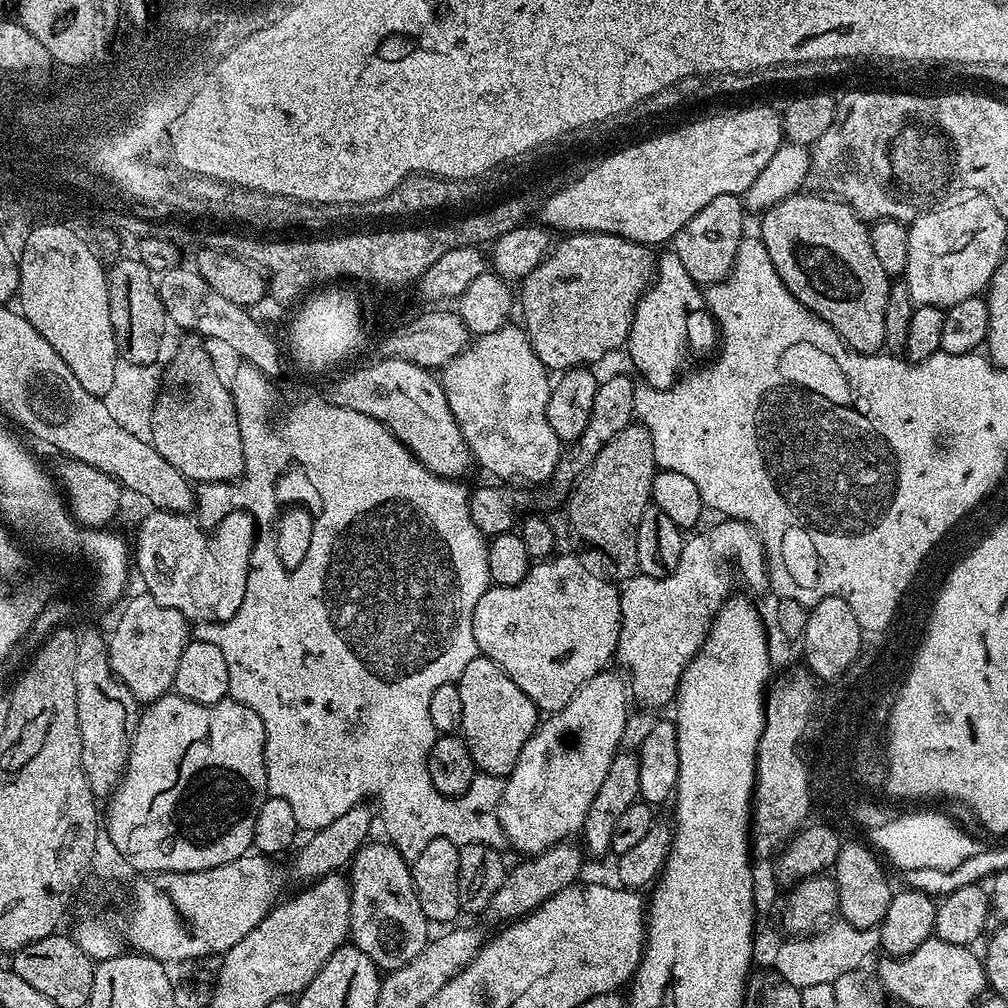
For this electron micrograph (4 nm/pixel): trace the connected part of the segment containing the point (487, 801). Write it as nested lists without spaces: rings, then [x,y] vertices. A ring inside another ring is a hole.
[[[241,366],[236,377],[230,380],[232,397],[236,403],[238,426],[242,434],[244,460],[250,460],[254,466],[262,464],[278,464],[278,436],[280,436],[280,492],[284,492],[284,501],[288,506],[296,506],[303,512],[310,513],[307,519],[311,528],[308,551],[308,576],[304,580],[284,580],[280,577],[280,604],[266,602],[264,598],[243,598],[242,606],[234,618],[223,622],[200,622],[195,625],[195,639],[210,642],[222,650],[226,658],[226,670],[230,670],[230,686],[228,696],[239,704],[250,706],[258,718],[264,723],[264,761],[268,775],[268,796],[277,796],[290,802],[294,810],[294,818],[305,833],[311,834],[321,828],[330,826],[337,818],[342,818],[351,808],[363,804],[369,798],[376,796],[380,803],[378,816],[384,819],[388,827],[387,839],[400,851],[406,861],[414,861],[422,850],[434,838],[450,838],[457,846],[466,844],[489,844],[500,850],[505,847],[504,831],[500,825],[498,806],[504,793],[504,780],[498,776],[487,777],[488,788],[473,786],[461,796],[442,796],[434,790],[434,782],[430,782],[428,755],[432,749],[434,733],[430,722],[430,694],[443,684],[456,684],[462,670],[470,666],[470,662],[478,655],[472,629],[474,606],[478,606],[478,598],[490,587],[488,578],[488,540],[474,526],[474,518],[470,518],[468,498],[469,489],[463,488],[459,479],[448,479],[436,476],[422,461],[412,453],[406,444],[401,443],[392,435],[391,429],[378,420],[364,419],[353,412],[344,412],[336,408],[301,407],[289,413],[289,417],[276,416],[276,385],[271,379],[251,366]]]

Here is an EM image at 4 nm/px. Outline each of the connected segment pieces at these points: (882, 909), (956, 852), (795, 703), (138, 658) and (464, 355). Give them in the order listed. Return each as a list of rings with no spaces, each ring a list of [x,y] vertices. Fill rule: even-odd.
[[[845,839],[838,850],[834,865],[836,906],[841,921],[856,928],[875,928],[884,920],[894,888],[888,885],[888,876],[884,873],[885,865],[881,857],[867,843],[861,843]]]
[[[935,810],[930,816],[911,816],[880,828],[870,844],[889,865],[892,863],[894,867],[900,868],[901,873],[917,869],[950,871],[982,851],[982,844],[971,836],[973,833],[965,831],[950,817],[943,816],[942,811]]]
[[[803,667],[800,668],[786,673],[777,684],[775,681],[766,696],[764,729],[756,747],[756,791],[750,817],[750,840],[755,855],[757,852],[760,856],[771,857],[779,853],[793,833],[809,819],[808,803],[812,800],[808,793],[810,768],[800,757],[799,744],[816,704],[818,684]]]
[[[147,594],[134,597],[124,606],[119,609],[117,626],[111,629],[107,641],[108,661],[112,672],[128,687],[130,694],[134,694],[141,705],[147,706],[173,691],[178,658],[182,658],[182,650],[186,650],[190,639],[190,621],[178,610],[162,606]]]
[[[509,322],[504,327],[499,328],[486,334],[485,336],[476,336],[469,343],[468,347],[457,354],[454,359],[444,365],[439,373],[438,379],[441,386],[445,390],[446,401],[449,402],[450,410],[453,411],[454,418],[457,420],[458,426],[461,428],[462,434],[468,443],[469,450],[472,452],[472,459],[478,465],[481,464],[488,472],[493,472],[496,476],[501,476],[502,479],[508,480],[504,482],[516,482],[512,480],[525,480],[528,484],[545,484],[551,481],[552,476],[556,472],[556,464],[562,455],[562,441],[556,437],[554,430],[550,430],[550,422],[546,418],[546,406],[550,402],[550,394],[552,393],[553,381],[548,380],[550,376],[549,369],[545,368],[544,364],[538,358],[538,354],[534,354],[532,344],[528,341],[528,333],[523,327],[514,326],[515,323]]]

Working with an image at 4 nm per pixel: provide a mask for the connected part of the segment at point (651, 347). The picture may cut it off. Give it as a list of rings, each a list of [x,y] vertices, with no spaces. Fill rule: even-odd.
[[[675,250],[664,251],[668,252],[662,253],[661,256],[659,253],[654,264],[654,279],[647,291],[636,301],[628,326],[626,353],[628,352],[629,358],[632,359],[633,366],[640,371],[640,376],[644,379],[641,381],[649,388],[670,388],[676,383],[682,372],[680,367],[684,364],[684,351],[687,350],[688,344],[696,352],[710,351],[709,353],[718,344],[716,319],[712,317],[712,311],[708,309],[708,304],[704,301],[701,285],[694,283],[690,274],[686,274],[686,266],[682,266]]]

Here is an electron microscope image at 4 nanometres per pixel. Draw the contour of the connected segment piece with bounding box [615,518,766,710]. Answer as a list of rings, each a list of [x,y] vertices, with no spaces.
[[[724,518],[719,521],[721,524],[716,524],[713,528],[708,528],[705,532],[697,531],[697,536],[689,535],[684,542],[684,549],[682,550],[682,558],[678,562],[678,566],[668,576],[662,578],[654,578],[653,576],[645,576],[637,574],[630,580],[623,581],[620,588],[620,633],[618,634],[618,646],[616,647],[615,659],[620,660],[619,667],[621,669],[628,668],[626,671],[626,680],[630,685],[630,692],[633,697],[636,696],[640,700],[644,700],[643,707],[648,710],[657,710],[663,704],[671,705],[676,698],[676,687],[680,685],[682,674],[686,670],[686,666],[691,660],[700,653],[701,646],[704,645],[704,639],[708,636],[708,631],[712,628],[712,622],[716,619],[716,614],[719,612],[725,600],[729,599],[730,591],[728,592],[728,583],[732,580],[732,568],[728,564],[737,564],[740,567],[740,572],[752,584],[764,584],[766,580],[766,561],[764,558],[764,547],[760,541],[760,535],[755,532],[742,520],[733,520],[731,518]]]

